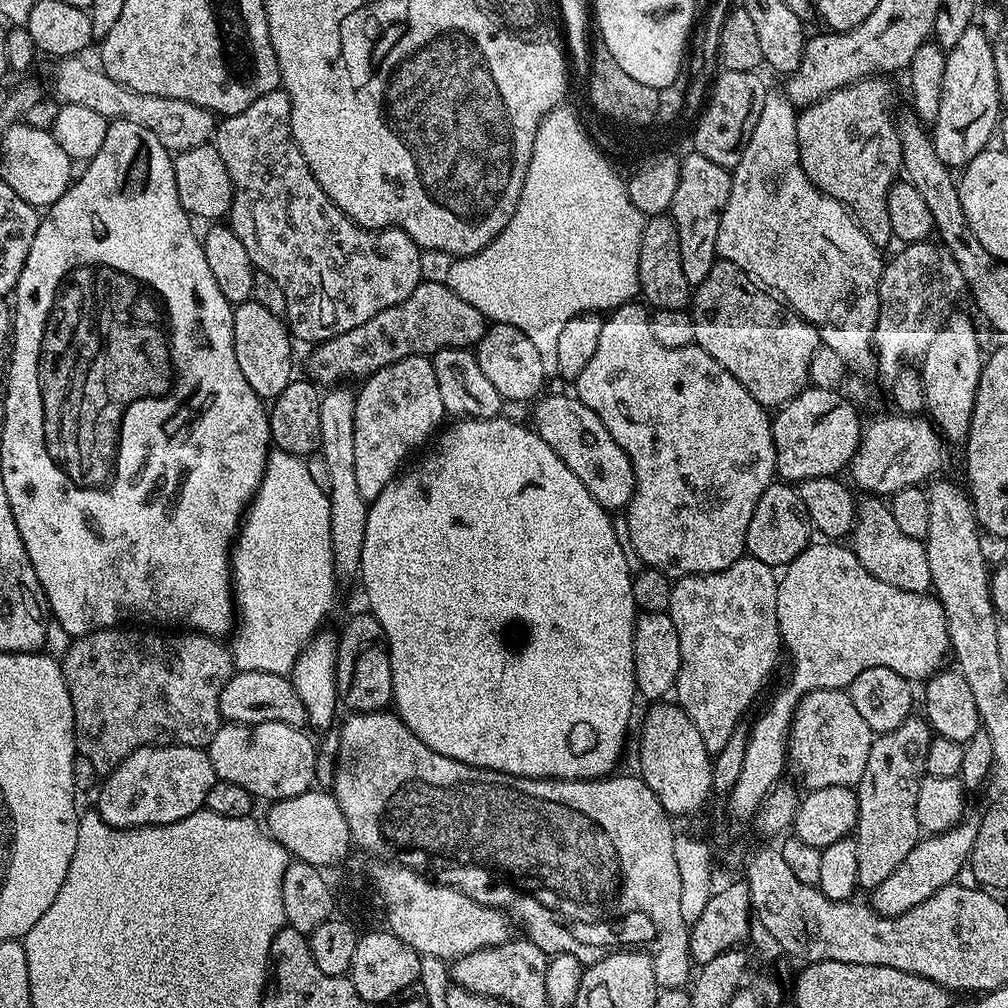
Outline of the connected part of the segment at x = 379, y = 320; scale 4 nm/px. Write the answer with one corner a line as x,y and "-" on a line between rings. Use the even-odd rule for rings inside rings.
425,279
413,290
410,298
374,314
374,318
370,318
370,322
362,322
362,326
354,326
354,330
346,330
346,334
338,334
329,340
319,341
313,347
316,349
313,350
312,357
308,360
309,373
307,372
307,375
317,385
336,386
341,382
352,382
348,380
357,379
356,381
359,381
361,378
367,378
372,373
396,364
407,356
431,358
443,348
471,349
484,337
484,331
490,326
485,313
474,310
474,306
470,306
470,302
462,302
462,298
458,298
458,294
454,294
454,290
450,290
447,284
439,279
436,280

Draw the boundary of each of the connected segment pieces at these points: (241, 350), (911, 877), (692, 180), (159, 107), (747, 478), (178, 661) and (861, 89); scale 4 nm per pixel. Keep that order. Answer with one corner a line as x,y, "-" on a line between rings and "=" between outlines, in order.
250,299
244,304
233,307
232,329
234,330
234,358
238,358
238,367
242,369
246,382
250,382
250,390
254,390
254,394
258,394
265,402
275,400
278,394
282,394
282,390
286,390
289,380
294,376
294,372
292,372
294,340
290,335
287,323
281,317
270,314
270,310
266,310
266,306
260,306
258,302
=
971,818
961,820
955,828
945,832
925,835
916,843
914,850
910,850
910,854
902,858
898,870
894,870
894,874
890,874
886,882
871,889
870,906
882,916
897,916
906,914
906,910
926,902
926,898
953,883
963,868
965,871
972,854
974,838
978,838
978,823
=
689,151
688,157
680,160
678,188
674,190
674,202
670,215
674,226
678,226
678,250
682,258
682,274
686,274
689,286
701,284
717,262
716,239
720,216
730,198
732,177
729,169
702,158
702,154
=
64,58
57,63
60,65
52,76
52,88
56,91
54,96
57,101
98,110
98,114
102,114
109,122
138,122
138,126
146,126
146,130
150,130
158,142
162,142
162,146
173,154
207,144
215,137
218,120
210,110
194,102
129,92
126,86
114,82
114,78
107,76
99,67
91,68
82,61
80,58
=
629,302
615,309
612,317
607,317
602,326
602,338
598,338
598,350
594,350
594,358
586,365
586,370
574,381
575,395
598,418
602,418
602,426
610,430
614,442
630,458
634,472
636,489
632,495
632,501
628,503
626,517
629,524
630,540
634,550
641,556
644,566
658,570
670,578
702,575
705,572
725,571
734,561
745,555
746,530
750,526
750,517
754,514
754,506
758,506
758,498
777,479
776,475
776,451
774,450
774,438
772,437
772,422
769,409
762,407
750,393
706,350
696,347
695,344
685,348
667,348
654,338
652,318
649,309
643,303
=
117,626
114,628
100,628
96,632
87,632
85,636
77,636
73,639
70,650
62,658
64,669
64,681
70,694
70,702
74,710
74,726
76,727
76,750
79,755
90,760
91,765
98,774
113,772
125,760
134,749
142,748
148,744
184,745
191,748
206,748
220,729
222,717
218,698
222,694
222,686
234,674
234,661
232,653
224,648
219,639
214,636
206,636
203,632
184,630
181,636
163,636
160,632
139,632
136,626
=
869,78
848,84
845,88
826,94
818,102
809,104
796,117
798,146
802,170
814,187
827,196
833,196
839,204
852,213
853,220
878,246
893,243
890,230
890,214
886,210
888,189
896,183
902,172
902,146
894,120
887,116
888,103
892,100
892,88
884,78

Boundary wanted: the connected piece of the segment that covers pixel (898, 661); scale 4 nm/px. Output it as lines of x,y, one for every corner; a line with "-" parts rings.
820,542
824,544
809,543
808,547
802,550
802,554
798,554
798,558
794,558
783,569
782,575
779,577
778,590
778,626
780,627
780,638
782,641
783,651
786,656
792,659
792,673
788,676
788,681
777,690
772,696
772,701
768,704
768,709
757,718
751,721
751,732
749,734
749,745
746,747
745,765
742,766
742,772
738,775
738,782
734,783
734,788
728,794
726,804
732,807
732,812
738,819
744,820
755,817
760,804
768,796
768,793
776,787
780,776
786,772
786,765
789,763
788,746
786,743
786,730
792,726
792,716
796,713
796,706
801,698
808,692
818,690
826,690
827,688
847,689
854,682
854,678
858,678
858,674
862,674
862,670
870,670
874,666
882,666
886,670
894,670
894,674
902,674
902,678
906,678
909,682
927,681
929,676
936,675
945,667
944,659
949,659
950,649
952,647
951,638
948,636
948,619
944,613
944,607
940,605
939,600
932,594
921,594
918,592
907,592
898,589
896,586
890,586
890,582
882,582
878,578
874,578
874,574
870,574
870,570
866,570
866,566
862,566
862,562
858,562
855,552
851,547
845,546
840,542

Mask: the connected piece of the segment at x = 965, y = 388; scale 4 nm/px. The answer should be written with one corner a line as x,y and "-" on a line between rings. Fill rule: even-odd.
961,310
953,311
938,330
934,342
919,361
918,371
924,387
926,412
936,425
945,441
967,441
972,411
976,401
976,387
980,381
980,369
985,357
980,356
980,340
976,337
976,328
972,320

